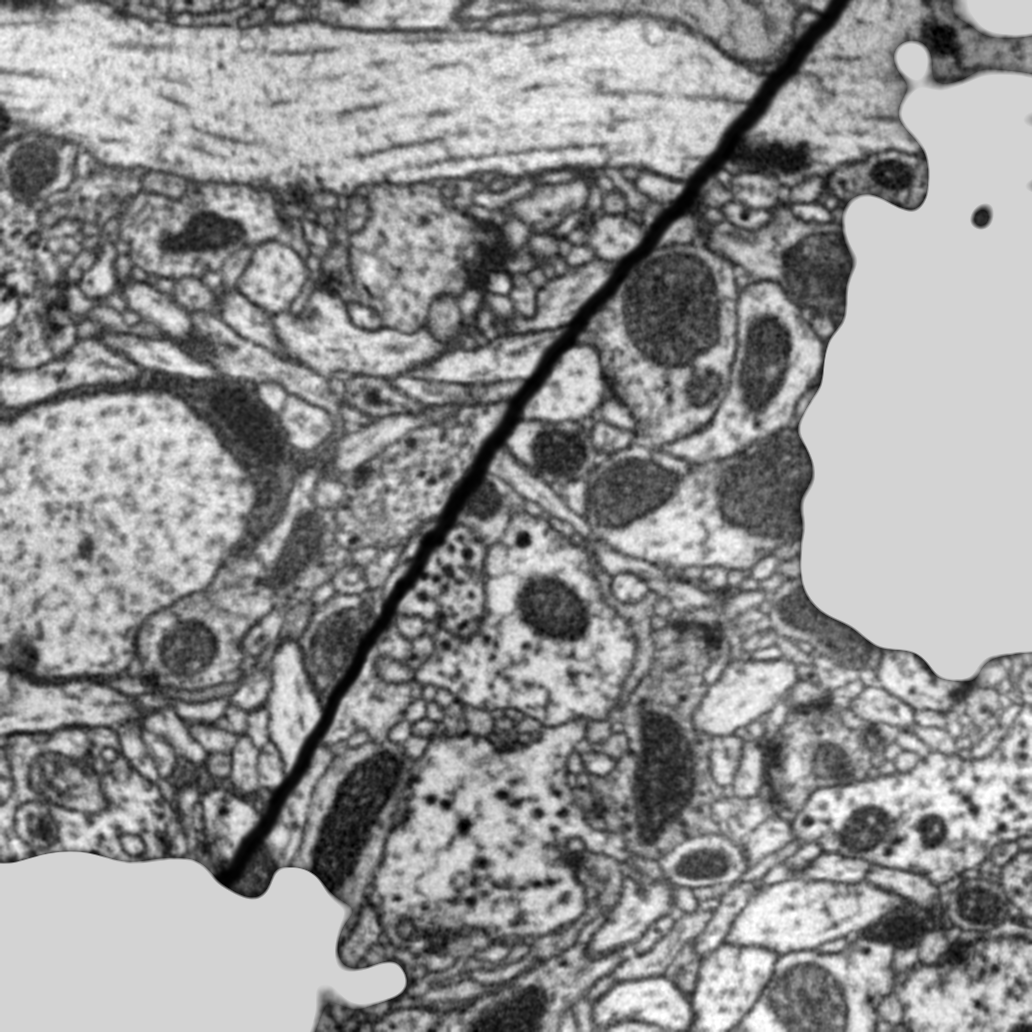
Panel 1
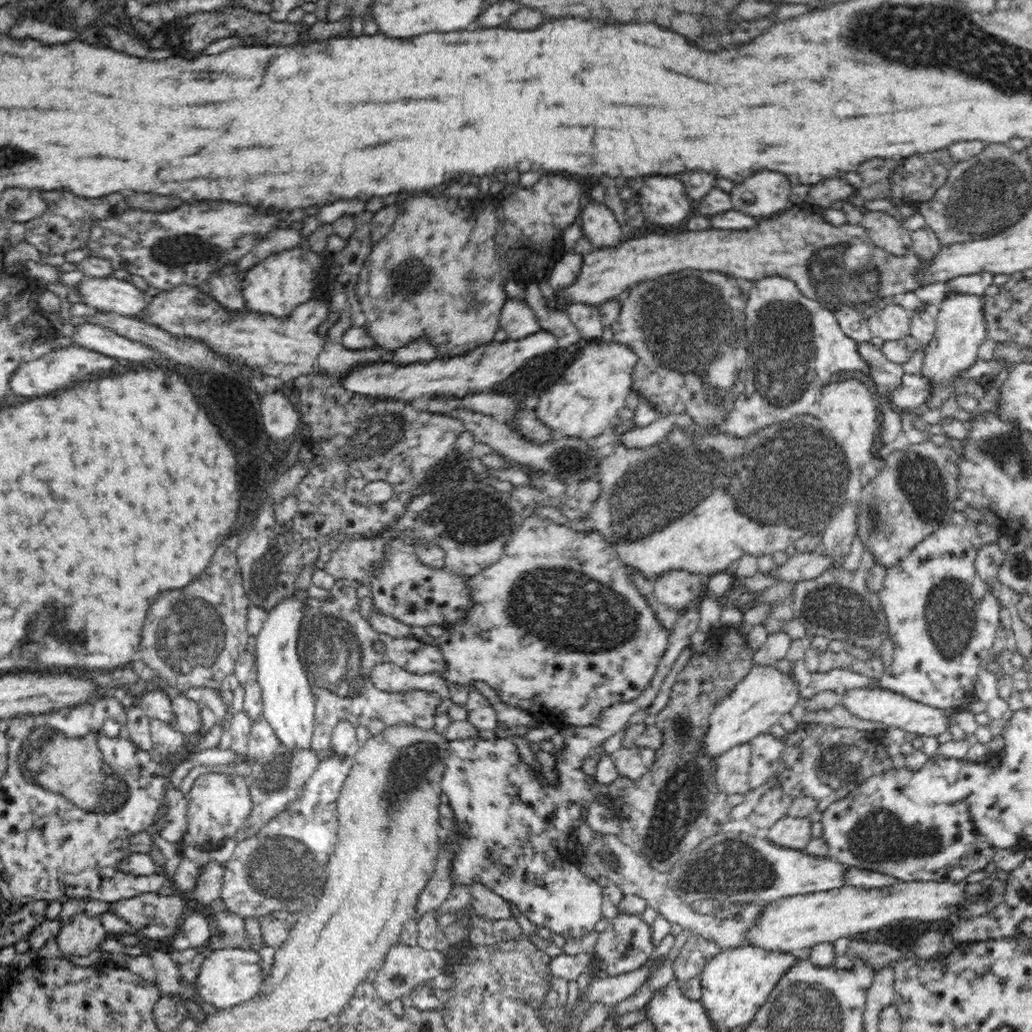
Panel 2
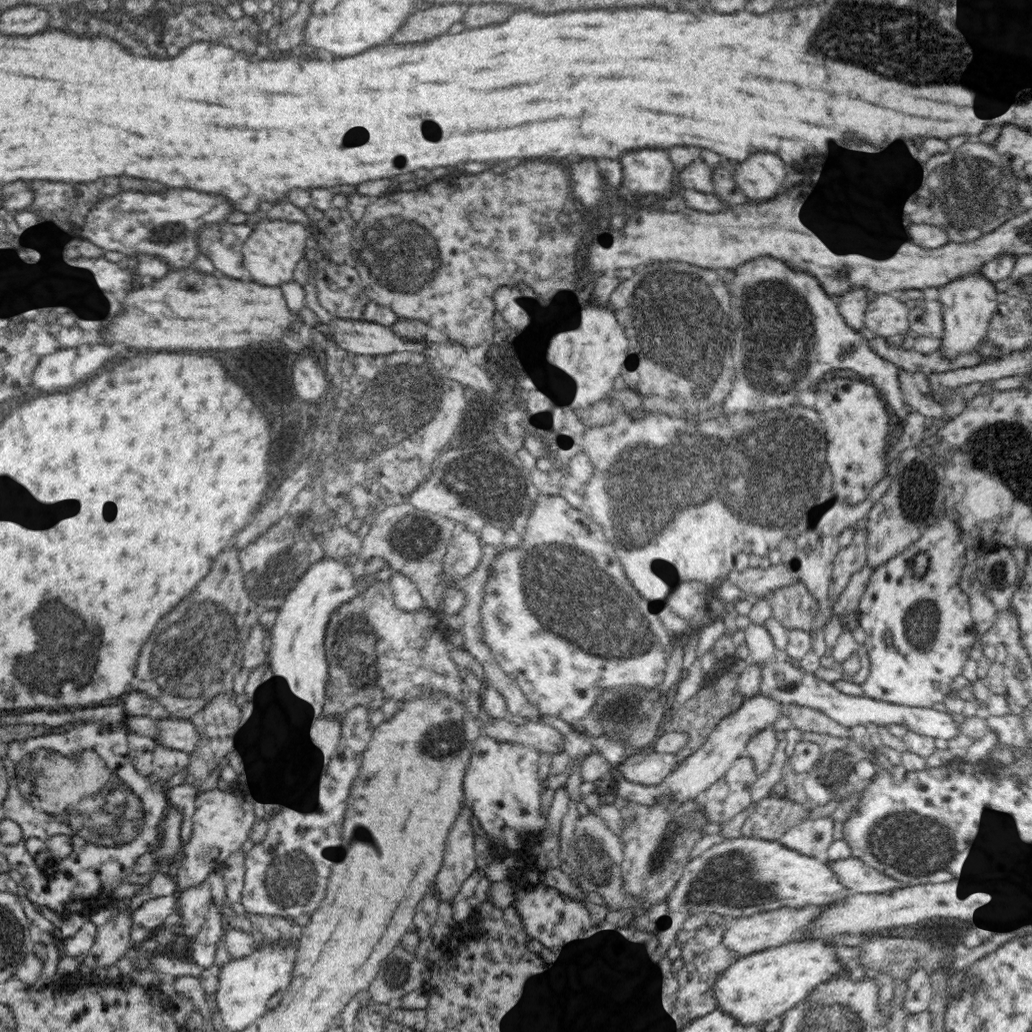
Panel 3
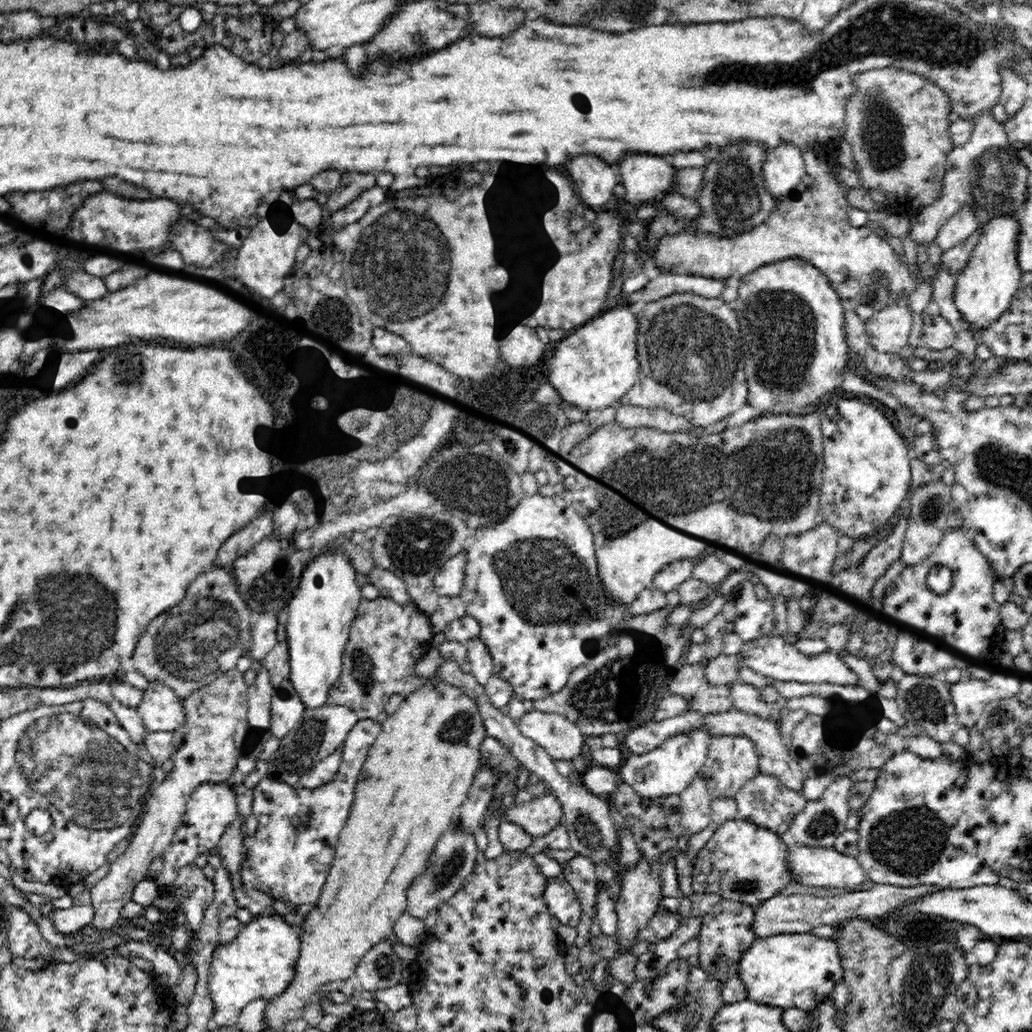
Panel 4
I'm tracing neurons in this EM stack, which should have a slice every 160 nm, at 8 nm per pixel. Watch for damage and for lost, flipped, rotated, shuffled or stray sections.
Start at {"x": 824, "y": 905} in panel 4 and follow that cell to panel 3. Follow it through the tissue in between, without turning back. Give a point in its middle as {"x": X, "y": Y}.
{"x": 749, "y": 934}

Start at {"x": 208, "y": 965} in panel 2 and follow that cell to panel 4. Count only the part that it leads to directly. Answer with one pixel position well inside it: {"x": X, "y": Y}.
{"x": 260, "y": 963}

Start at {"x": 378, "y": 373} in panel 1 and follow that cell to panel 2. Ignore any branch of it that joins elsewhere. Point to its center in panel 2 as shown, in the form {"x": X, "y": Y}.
{"x": 287, "y": 348}

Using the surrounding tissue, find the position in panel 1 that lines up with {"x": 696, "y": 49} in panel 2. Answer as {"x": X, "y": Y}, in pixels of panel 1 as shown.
{"x": 738, "y": 55}

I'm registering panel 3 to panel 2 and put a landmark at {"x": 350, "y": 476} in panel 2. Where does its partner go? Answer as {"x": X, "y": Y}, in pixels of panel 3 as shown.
{"x": 382, "y": 439}

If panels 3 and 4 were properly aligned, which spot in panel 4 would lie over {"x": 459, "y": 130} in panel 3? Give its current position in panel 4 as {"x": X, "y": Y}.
{"x": 473, "y": 132}

